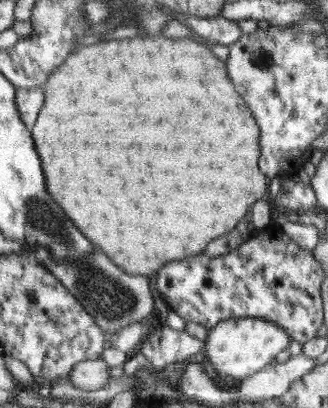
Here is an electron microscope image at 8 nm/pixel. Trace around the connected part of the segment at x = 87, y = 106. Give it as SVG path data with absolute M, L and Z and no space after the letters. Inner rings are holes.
M160 35L158 37L134 37L125 38L120 40L110 40L108 45L92 45L92 47L84 47L84 49L78 49L76 55L71 55L67 59L68 63L64 63L64 67L60 67L60 71L52 73L48 83L46 83L46 107L40 111L40 119L34 127L34 139L36 139L36 145L38 145L38 151L40 151L40 157L44 159L44 171L48 171L48 191L52 191L52 197L60 203L60 207L64 207L64 211L68 211L68 215L72 215L72 221L76 223L76 227L80 227L80 231L84 231L88 235L88 239L92 239L92 243L96 243L96 247L100 247L102 243L102 251L114 261L114 263L120 263L120 267L124 267L130 275L146 275L150 279L154 279L157 276L160 269L166 266L168 263L194 256L195 254L204 253L209 243L212 243L213 239L218 239L220 236L228 235L234 231L239 223L250 214L252 205L258 202L259 199L265 197L268 193L269 177L260 169L259 161L261 156L261 129L251 107L247 104L247 100L239 94L235 83L230 79L227 62L220 61L214 53L212 53L208 44L205 44L202 40L194 41L194 39L178 38L171 39L166 36Z

